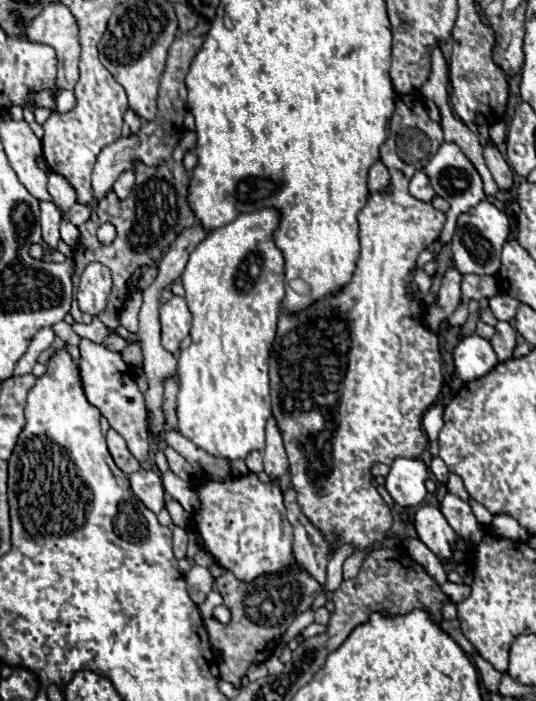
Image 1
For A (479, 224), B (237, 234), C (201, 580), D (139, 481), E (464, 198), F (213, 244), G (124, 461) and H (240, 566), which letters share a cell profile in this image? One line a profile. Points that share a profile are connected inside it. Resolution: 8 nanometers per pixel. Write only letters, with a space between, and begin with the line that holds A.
A
B F
C
D
E
G
H

